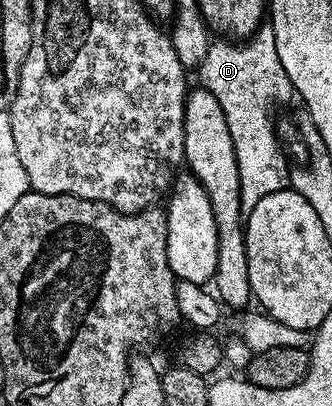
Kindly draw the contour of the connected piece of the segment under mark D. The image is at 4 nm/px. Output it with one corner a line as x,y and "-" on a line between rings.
271,21
261,22
255,35
243,44
233,44
228,40
213,41
198,68
198,74
204,81
201,82
203,89
209,90
214,100
222,104
222,112
230,128
230,140
234,140
241,210
252,210
254,204
270,196
270,192
289,189
290,159
278,137
278,122
272,119
272,109
279,102
293,97
294,91
290,76
286,76
286,68
282,68
282,60
278,60

